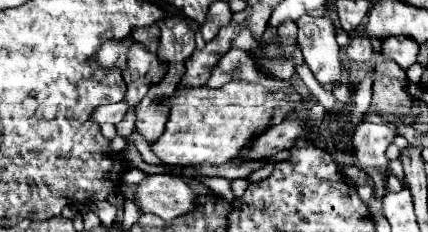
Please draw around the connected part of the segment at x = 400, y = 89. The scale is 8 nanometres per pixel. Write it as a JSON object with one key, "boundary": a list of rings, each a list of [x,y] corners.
{"boundary":[[[375,56],[375,84],[369,112],[405,118],[411,112],[411,98],[405,92],[405,72],[395,62]]]}

